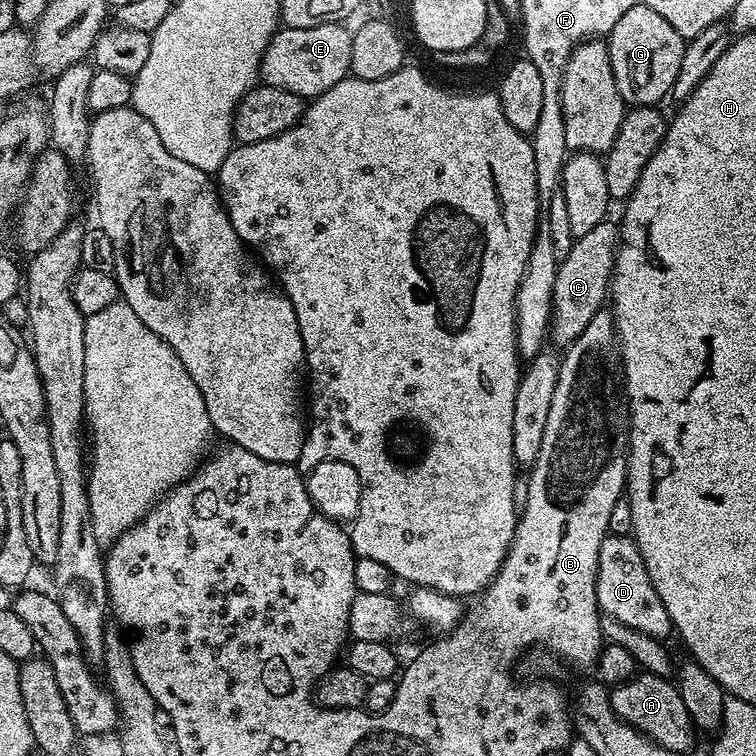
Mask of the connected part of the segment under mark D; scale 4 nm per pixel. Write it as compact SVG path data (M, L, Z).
M605 535L602 546L598 550L596 601L603 615L617 619L631 630L642 631L646 635L663 640L667 639L667 635L670 636L673 631L669 614L662 600L658 598L658 590L654 590L654 582L650 582L646 562L642 562L642 554L631 535Z

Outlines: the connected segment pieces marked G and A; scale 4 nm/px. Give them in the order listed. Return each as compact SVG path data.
M642 2L630 6L618 22L614 22L614 30L606 37L608 53L610 54L610 66L614 70L614 82L618 82L618 94L622 94L625 105L633 108L647 108L659 105L663 96L667 97L674 86L674 78L678 78L678 66L682 66L682 54L684 53L685 39L662 18L662 14L650 10Z
M645 671L637 673L626 683L615 685L609 691L609 700L620 718L651 737L658 746L674 754L691 750L694 725L686 710L686 702L682 702L680 697L679 687L671 679Z

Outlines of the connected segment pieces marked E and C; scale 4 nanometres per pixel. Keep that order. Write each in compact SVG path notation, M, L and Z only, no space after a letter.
M343 23L305 28L281 27L270 38L270 46L266 46L266 54L262 54L259 79L270 86L278 86L278 90L290 90L290 94L298 94L305 98L315 98L330 90L330 86L345 80L352 70L350 66L352 32L344 27Z
M606 218L589 233L575 237L570 253L560 261L554 282L552 322L549 326L550 340L558 344L558 347L565 348L576 341L578 335L586 330L594 314L603 309L610 292L618 248L619 227L615 221L611 222L611 219Z

